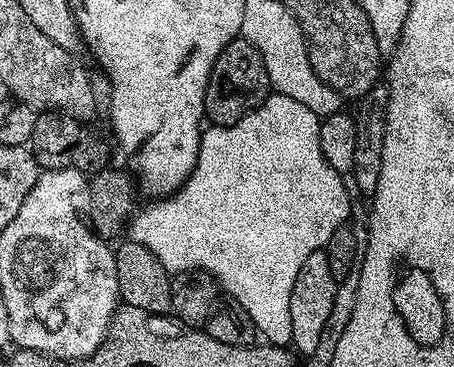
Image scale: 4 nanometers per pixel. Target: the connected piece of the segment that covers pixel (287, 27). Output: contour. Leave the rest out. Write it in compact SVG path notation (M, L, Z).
M296 19L292 22L246 22L241 37L248 39L252 48L260 52L260 60L264 60L264 68L268 68L268 80L273 93L292 96L292 100L297 100L304 104L304 108L320 116L337 114L343 109L342 95L325 86L314 74L306 37Z

